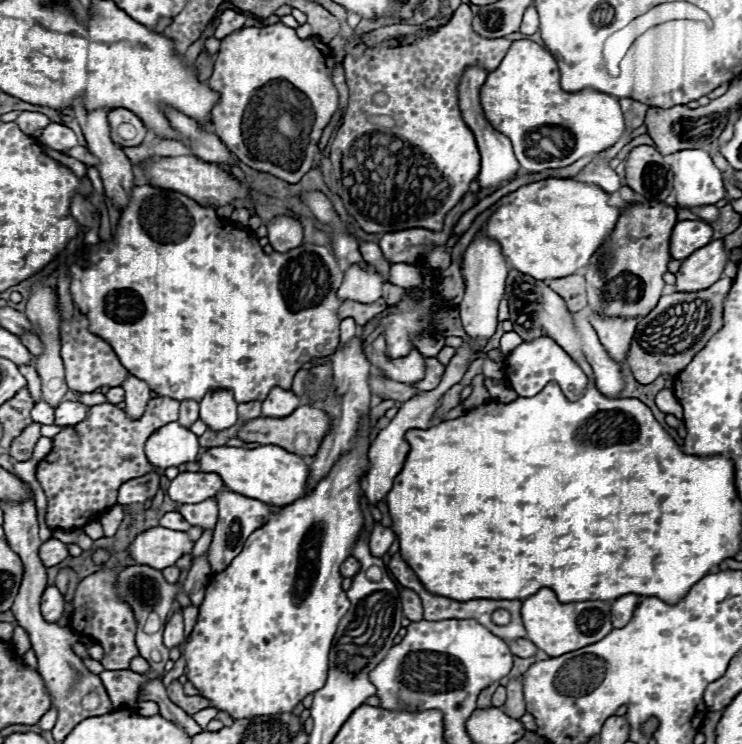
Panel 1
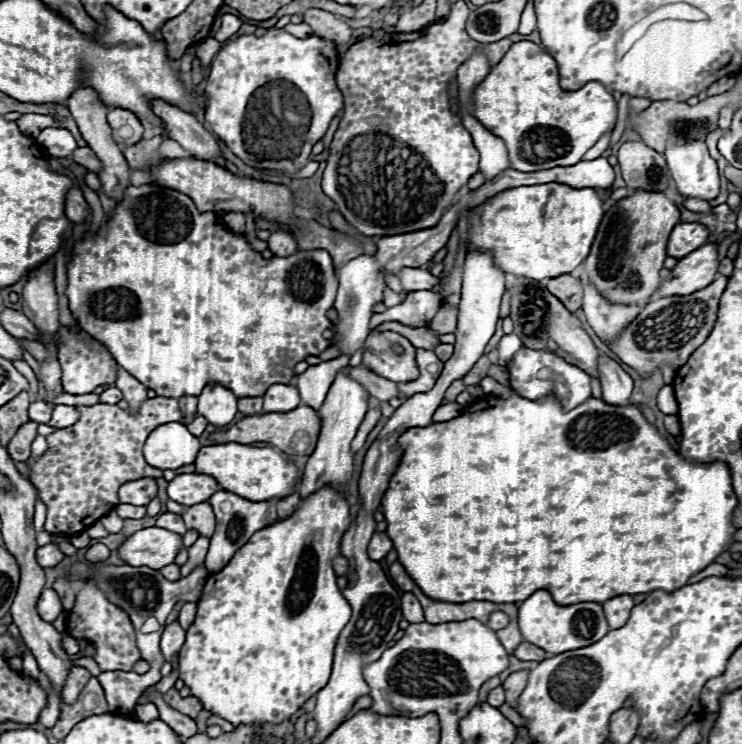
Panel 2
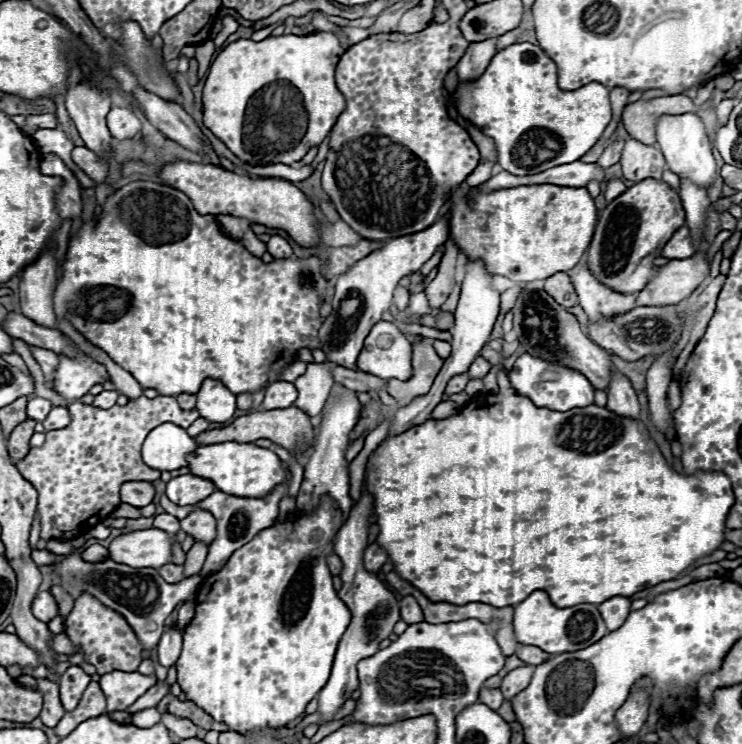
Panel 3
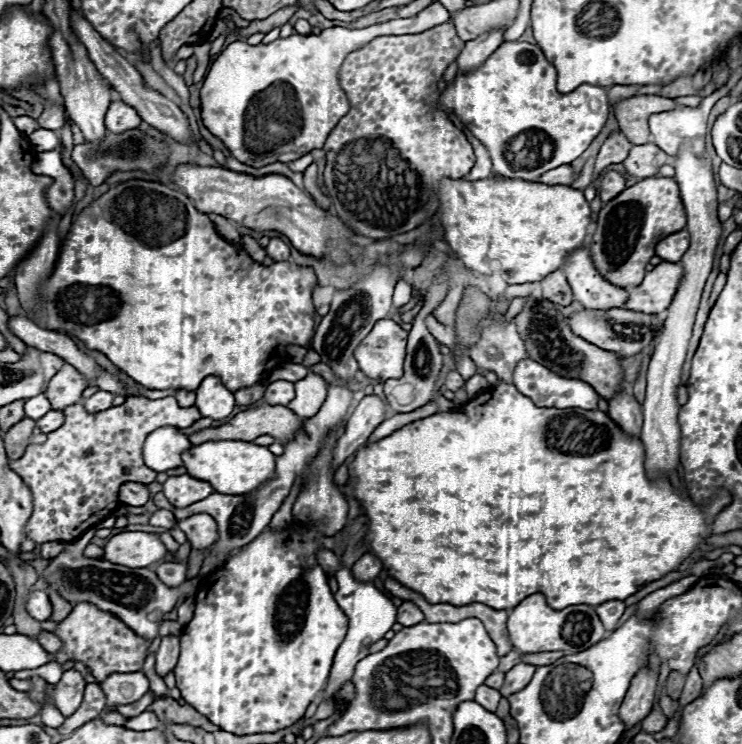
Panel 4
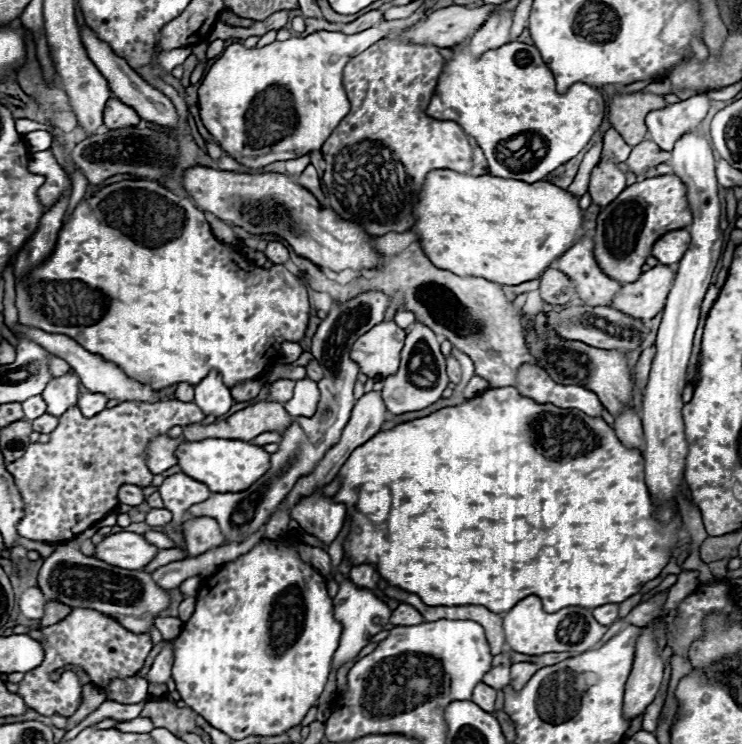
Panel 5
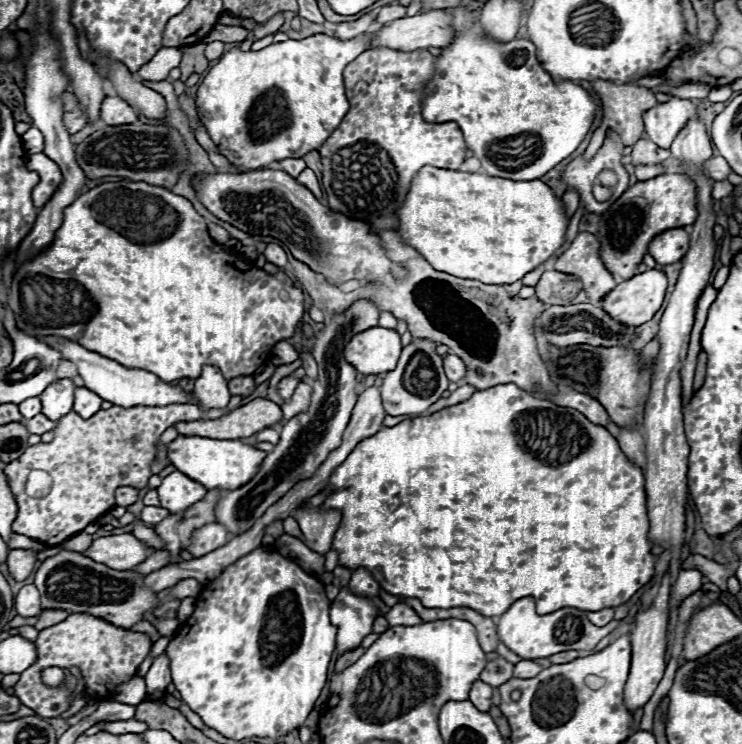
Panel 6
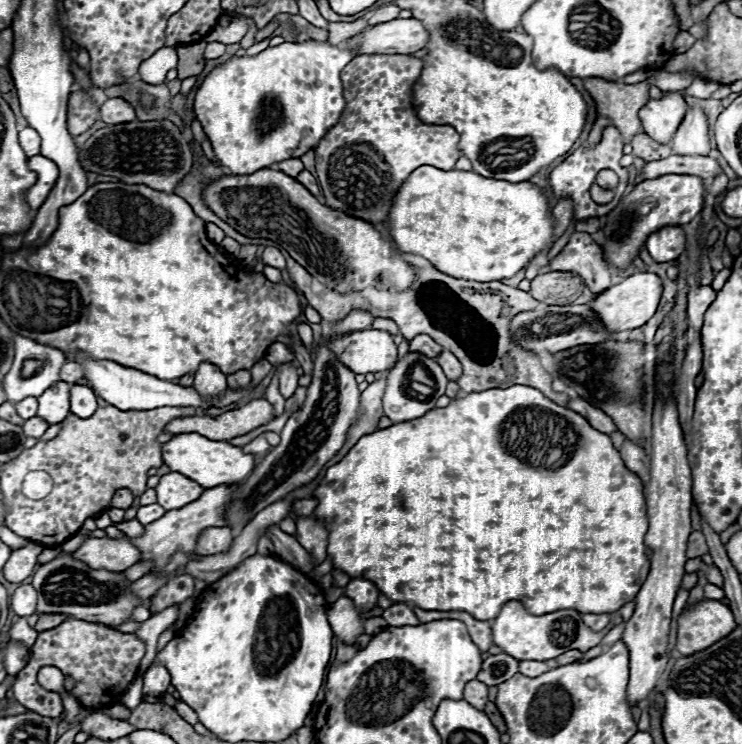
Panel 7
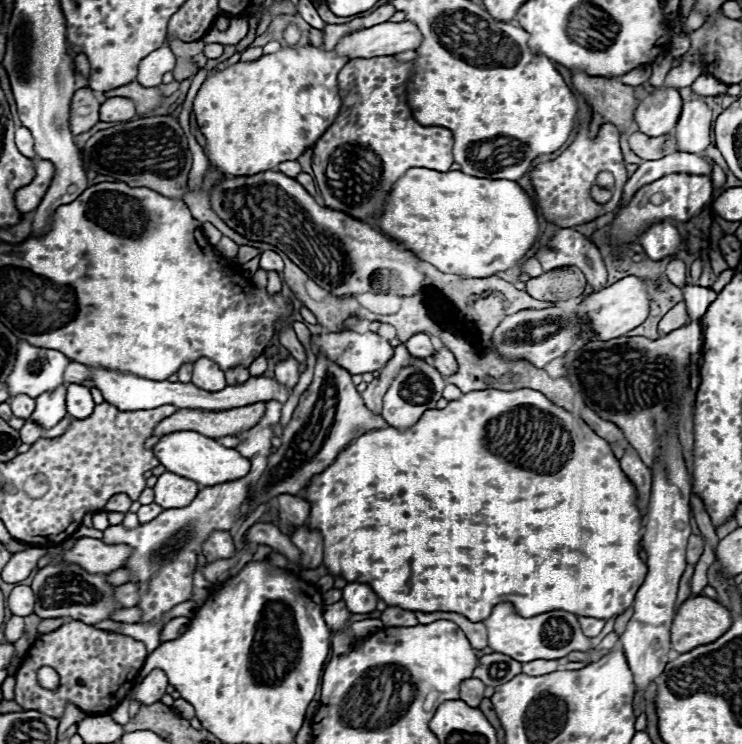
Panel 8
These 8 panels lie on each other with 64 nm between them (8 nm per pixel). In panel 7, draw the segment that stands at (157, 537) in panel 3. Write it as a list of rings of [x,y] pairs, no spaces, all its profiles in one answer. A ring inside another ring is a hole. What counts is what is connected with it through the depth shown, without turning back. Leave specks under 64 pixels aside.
[[[88,538],[74,554],[90,568],[106,568],[110,572],[124,572],[140,560],[140,552],[128,538]]]

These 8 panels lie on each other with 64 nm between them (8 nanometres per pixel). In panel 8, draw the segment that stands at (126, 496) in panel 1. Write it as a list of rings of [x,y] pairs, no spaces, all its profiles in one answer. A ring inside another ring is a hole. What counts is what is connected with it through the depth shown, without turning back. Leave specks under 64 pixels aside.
[[[116,494],[108,500],[108,504],[104,506],[106,512],[128,512],[132,500],[126,496],[126,494]]]

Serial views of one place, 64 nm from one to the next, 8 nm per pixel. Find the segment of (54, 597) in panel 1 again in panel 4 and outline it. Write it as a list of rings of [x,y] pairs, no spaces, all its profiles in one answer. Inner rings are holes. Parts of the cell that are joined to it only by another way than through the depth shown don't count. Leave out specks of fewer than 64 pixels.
[[[42,590],[32,592],[30,598],[28,598],[28,602],[26,602],[26,610],[28,610],[28,614],[30,614],[34,620],[38,620],[38,622],[48,620],[48,618],[52,616],[52,604],[50,604],[50,600],[48,600],[48,594],[42,592]]]

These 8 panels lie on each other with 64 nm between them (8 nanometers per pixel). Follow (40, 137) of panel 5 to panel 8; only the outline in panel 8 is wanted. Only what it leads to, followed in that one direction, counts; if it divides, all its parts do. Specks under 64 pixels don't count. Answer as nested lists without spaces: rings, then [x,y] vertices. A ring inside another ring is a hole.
[[[16,128],[16,146],[18,150],[28,156],[28,158],[36,158],[36,152],[34,152],[34,138],[30,134],[28,128]]]

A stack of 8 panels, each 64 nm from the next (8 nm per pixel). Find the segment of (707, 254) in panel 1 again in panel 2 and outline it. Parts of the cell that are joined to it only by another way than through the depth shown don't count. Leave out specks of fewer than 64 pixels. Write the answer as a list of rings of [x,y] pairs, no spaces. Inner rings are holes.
[[[710,242],[702,248],[680,258],[678,264],[670,270],[670,280],[662,280],[656,298],[660,296],[686,296],[712,284],[718,274],[718,244]]]

